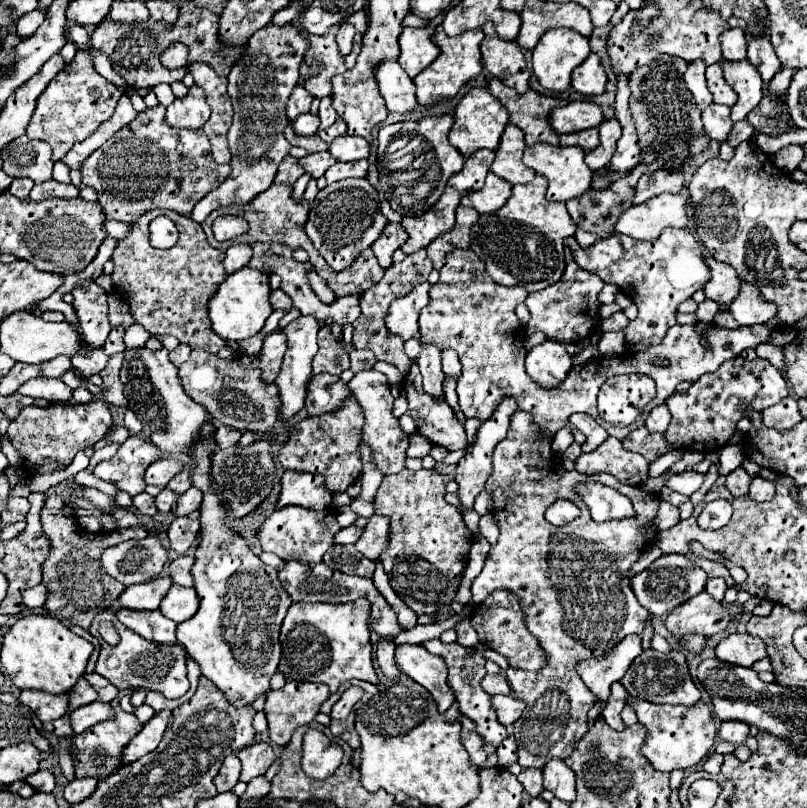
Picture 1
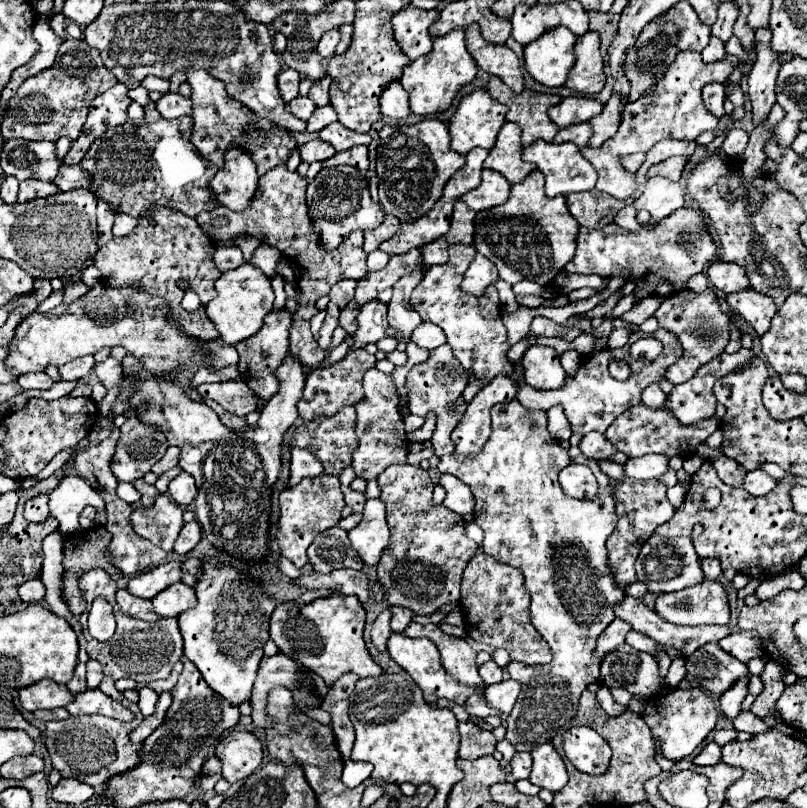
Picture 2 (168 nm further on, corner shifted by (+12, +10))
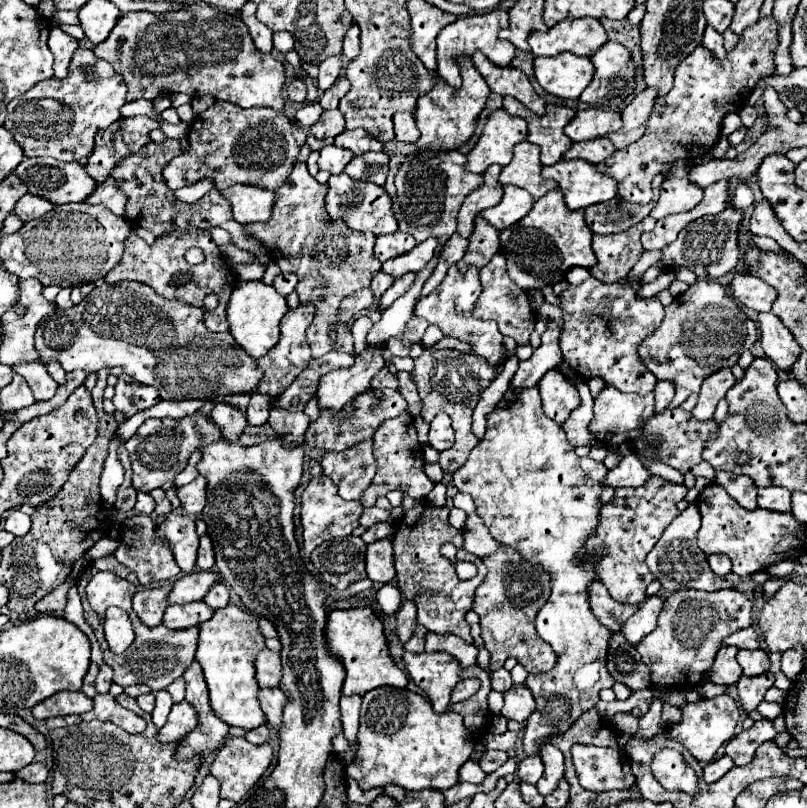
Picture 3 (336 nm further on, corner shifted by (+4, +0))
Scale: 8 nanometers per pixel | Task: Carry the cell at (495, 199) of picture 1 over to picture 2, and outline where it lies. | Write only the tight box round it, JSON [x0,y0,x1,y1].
[460,168,510,212]

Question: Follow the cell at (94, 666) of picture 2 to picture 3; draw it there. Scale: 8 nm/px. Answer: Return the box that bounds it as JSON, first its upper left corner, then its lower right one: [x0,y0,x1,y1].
[96,664,112,694]

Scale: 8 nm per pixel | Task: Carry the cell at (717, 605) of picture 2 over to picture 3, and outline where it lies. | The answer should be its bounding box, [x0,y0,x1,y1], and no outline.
[636,590,752,690]

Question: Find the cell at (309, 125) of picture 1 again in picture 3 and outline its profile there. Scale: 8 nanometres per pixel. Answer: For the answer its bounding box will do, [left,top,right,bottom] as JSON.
[296,102,324,128]

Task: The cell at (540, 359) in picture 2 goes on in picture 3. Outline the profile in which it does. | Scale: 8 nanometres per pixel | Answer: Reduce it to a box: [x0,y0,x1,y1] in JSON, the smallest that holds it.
[538,370,580,424]

